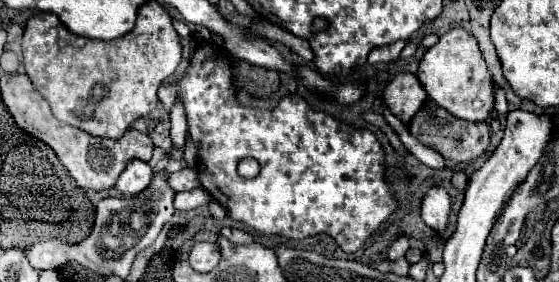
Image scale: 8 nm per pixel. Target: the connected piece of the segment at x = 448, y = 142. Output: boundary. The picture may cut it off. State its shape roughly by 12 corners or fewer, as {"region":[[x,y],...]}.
{"region":[[426,102],[410,134],[454,164],[490,150],[486,122]]}

